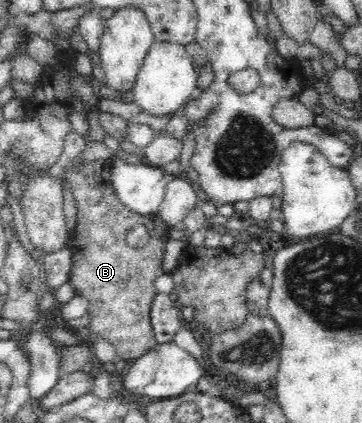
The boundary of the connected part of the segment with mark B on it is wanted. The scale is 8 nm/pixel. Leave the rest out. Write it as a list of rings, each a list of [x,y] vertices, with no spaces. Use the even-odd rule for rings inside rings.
[[[93,161],[81,165],[71,163],[65,169],[63,176],[71,187],[75,205],[77,206],[77,225],[75,225],[74,238],[71,250],[75,253],[71,269],[69,283],[75,288],[77,294],[81,294],[89,301],[88,314],[88,338],[85,343],[93,345],[98,339],[103,338],[111,342],[115,348],[115,361],[133,361],[141,357],[147,350],[153,349],[157,344],[153,327],[150,322],[150,309],[157,291],[153,282],[162,275],[162,259],[166,245],[170,239],[168,223],[161,220],[160,214],[137,215],[121,203],[111,183],[111,163],[108,161]],[[137,225],[144,225],[150,233],[149,243],[142,249],[131,248],[126,243],[126,234]]]

